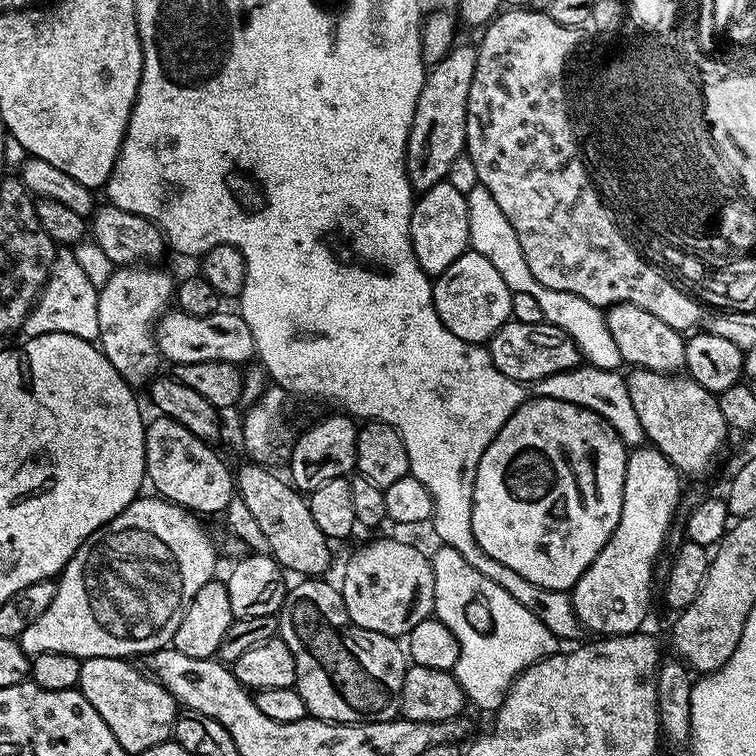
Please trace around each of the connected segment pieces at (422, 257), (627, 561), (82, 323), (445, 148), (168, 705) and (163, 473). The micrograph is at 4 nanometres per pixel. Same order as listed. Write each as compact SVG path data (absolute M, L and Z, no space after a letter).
M436 182L433 188L419 193L418 199L412 206L410 218L410 238L412 249L420 269L427 272L429 277L435 278L444 272L454 261L469 251L468 239L468 198L463 191L459 192L448 182Z
M636 446L628 452L618 526L614 526L614 534L610 534L598 558L594 558L570 592L575 619L596 632L592 634L604 638L630 636L645 627L644 619L652 604L652 575L656 572L656 559L666 548L668 533L674 527L672 519L680 504L680 480L681 473L658 449Z
M61 251L52 266L35 304L28 311L22 329L25 337L41 336L42 334L74 334L83 340L99 341L98 326L99 291L94 283L90 282L82 267L75 260L73 253Z
M460 42L437 64L427 69L422 94L418 94L412 126L408 130L408 145L404 151L404 165L409 177L447 177L444 175L451 170L452 163L465 151L468 95L475 65L476 48Z
M95 656L80 666L78 690L98 710L102 722L110 726L110 734L130 754L143 754L155 744L171 741L178 719L176 699L151 675L139 672L135 663L118 656Z
M156 418L156 420L147 425L144 434L144 449L146 458L144 459L144 470L146 473L147 483L153 484L157 488L163 499L187 510L193 514L199 512L220 512L227 509L228 504L234 499L234 472L230 467L220 461L220 456L216 452L211 452L209 445L205 441L199 440L186 426L167 418Z

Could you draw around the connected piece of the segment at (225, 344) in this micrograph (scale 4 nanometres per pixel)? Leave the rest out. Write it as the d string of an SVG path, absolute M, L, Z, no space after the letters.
M168 310L160 316L155 329L158 352L165 360L187 366L194 362L226 362L244 366L248 359L256 356L254 338L250 326L246 326L243 315L218 310L209 316L195 316L179 310Z

